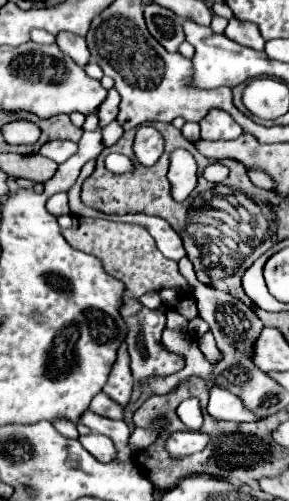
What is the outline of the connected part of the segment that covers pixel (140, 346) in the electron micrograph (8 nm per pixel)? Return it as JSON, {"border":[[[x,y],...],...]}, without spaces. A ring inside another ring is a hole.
{"border":[[[125,296],[125,304],[121,308],[121,316],[129,326],[127,332],[127,348],[129,348],[129,356],[131,356],[131,370],[135,380],[147,380],[147,376],[151,374],[173,374],[177,370],[183,368],[183,358],[177,354],[167,352],[161,346],[161,332],[166,327],[166,316],[161,310],[149,310],[143,308],[133,296]]]}

